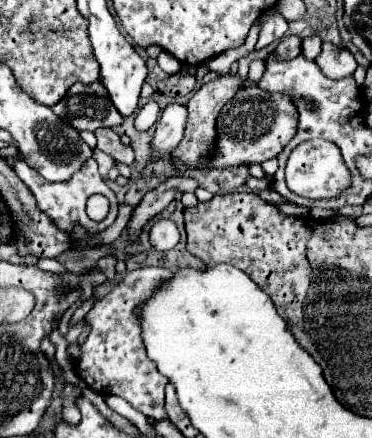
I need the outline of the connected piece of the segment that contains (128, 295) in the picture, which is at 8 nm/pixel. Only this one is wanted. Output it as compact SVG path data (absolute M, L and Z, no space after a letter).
M141 267L123 277L119 285L115 285L101 301L93 305L87 315L87 323L91 325L91 333L87 341L81 345L81 357L75 363L79 377L101 395L119 395L129 401L137 411L145 417L161 421L169 419L165 411L165 375L161 375L155 363L147 357L145 345L141 339L141 325L137 319L137 309L149 295L153 295L155 287L169 281L173 273L163 267Z

